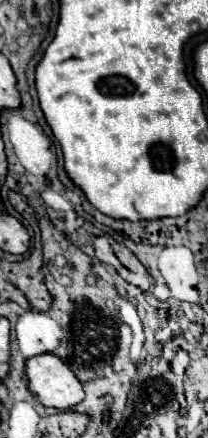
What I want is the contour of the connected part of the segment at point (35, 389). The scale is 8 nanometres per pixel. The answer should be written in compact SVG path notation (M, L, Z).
M51 353L35 355L25 361L25 381L31 395L43 407L65 411L83 399L83 389L75 373Z

